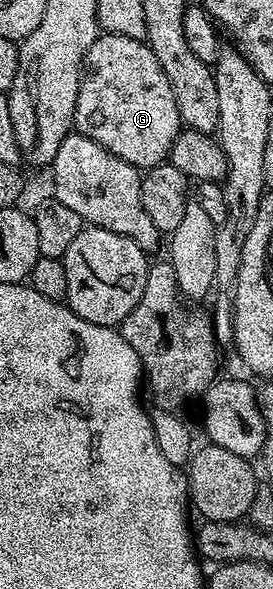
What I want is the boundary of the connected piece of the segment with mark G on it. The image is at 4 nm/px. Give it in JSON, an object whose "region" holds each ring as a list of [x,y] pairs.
{"region":[[[99,34],[98,39],[86,50],[84,70],[80,76],[73,126],[77,134],[99,143],[105,151],[139,169],[149,169],[169,156],[174,139],[184,124],[168,77],[154,55],[148,42],[126,35]]]}

